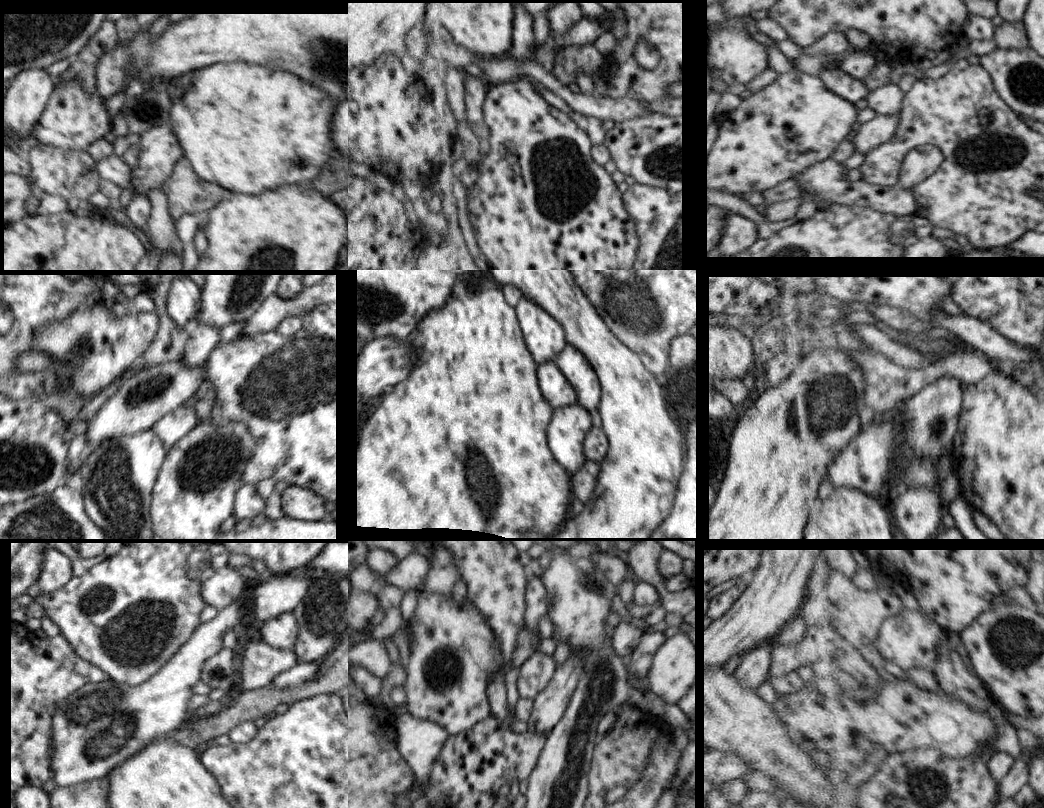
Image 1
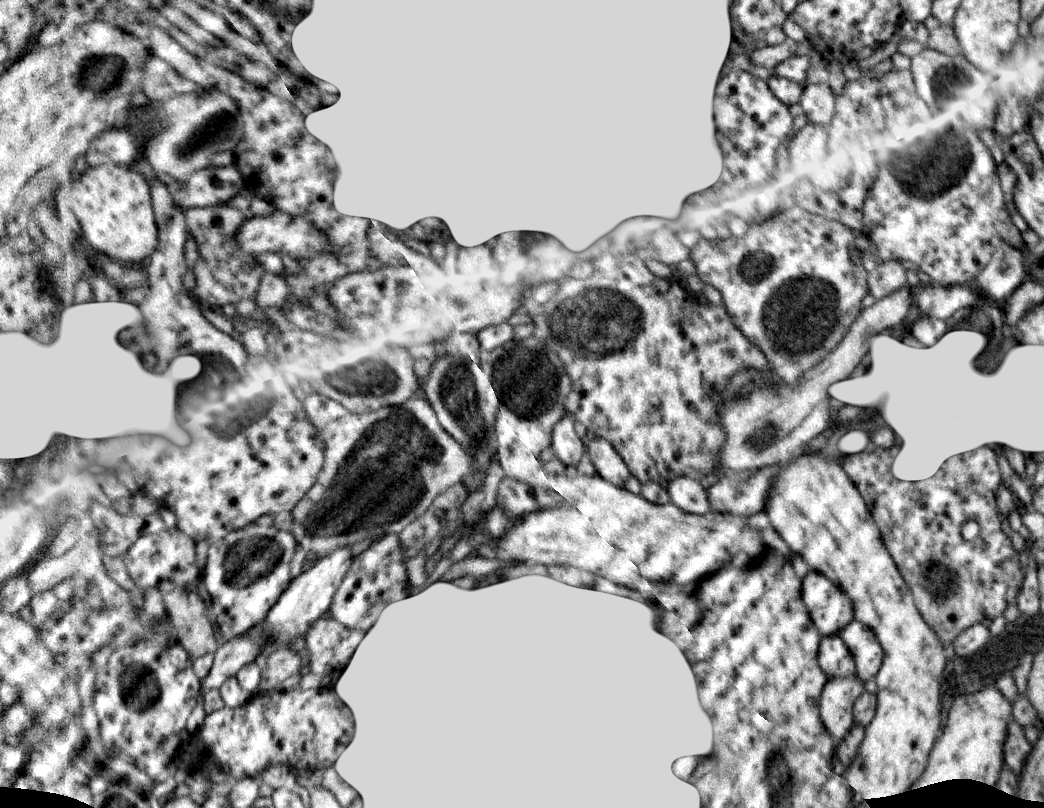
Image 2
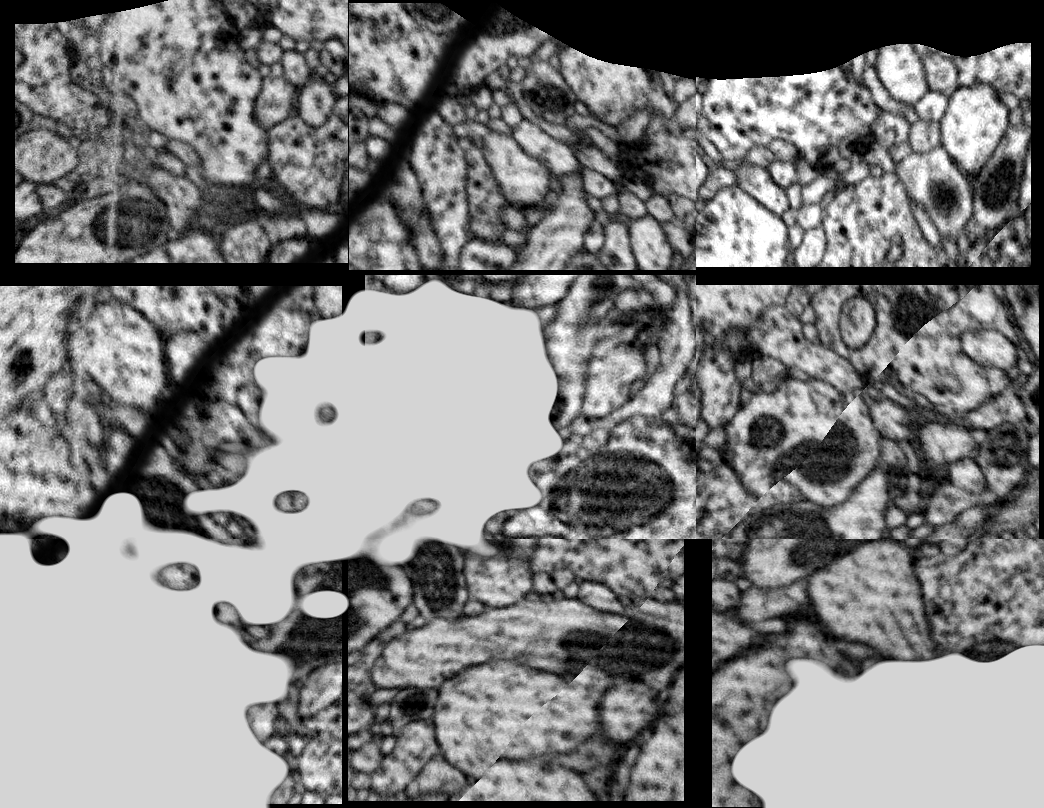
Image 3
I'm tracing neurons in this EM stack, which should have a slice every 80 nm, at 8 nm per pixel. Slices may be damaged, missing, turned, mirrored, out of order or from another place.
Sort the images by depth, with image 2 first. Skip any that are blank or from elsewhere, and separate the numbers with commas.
2, 1, 3

